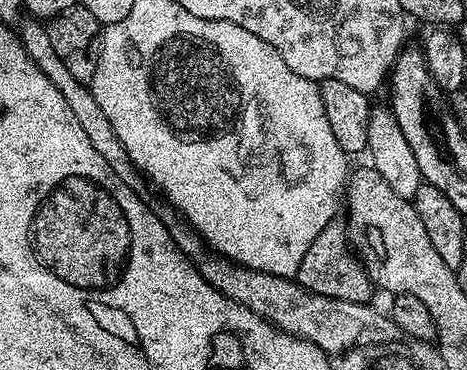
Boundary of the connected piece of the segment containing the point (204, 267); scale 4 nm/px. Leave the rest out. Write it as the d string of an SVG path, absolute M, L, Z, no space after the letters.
M33 18L23 19L21 24L20 39L24 50L28 50L32 62L36 62L36 66L40 66L40 70L44 70L44 74L48 74L52 86L56 86L56 90L60 90L60 94L64 94L64 102L68 102L72 114L76 114L80 127L84 130L84 134L88 134L92 146L96 146L100 158L104 158L104 162L108 162L108 166L112 166L112 172L116 174L116 178L120 178L120 182L124 182L124 186L128 186L128 190L136 193L152 210L152 214L156 214L156 218L160 218L160 222L164 222L170 243L184 253L186 259L193 264L194 269L213 288L220 290L220 294L224 294L232 302L252 310L252 314L260 314L260 318L264 318L269 324L274 324L280 330L320 346L320 350L324 350L328 354L335 354L334 352L345 354L351 348L361 345L365 341L362 340L365 336L371 336L374 339L371 341L374 342L390 342L386 340L399 339L398 325L390 319L389 315L382 313L381 316L370 304L353 304L352 302L344 302L340 298L328 298L324 294L309 292L303 284L298 283L297 279L252 270L234 260L228 260L224 256L215 254L206 245L201 234L165 198L159 198L152 191L150 181L135 166L132 158L128 158L128 150L124 150L120 138L116 138L116 130L112 130L112 122L108 122L104 110L100 110L100 102L96 102L89 87L81 84L64 67L64 62L60 62L60 57L57 56L56 50L52 46L49 27L43 21Z

